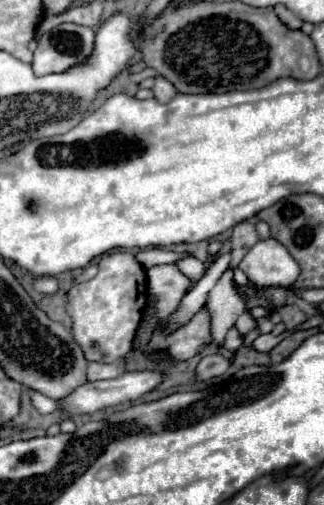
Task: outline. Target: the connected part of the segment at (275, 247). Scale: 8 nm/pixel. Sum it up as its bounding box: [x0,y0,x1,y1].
[239,238,299,286]

